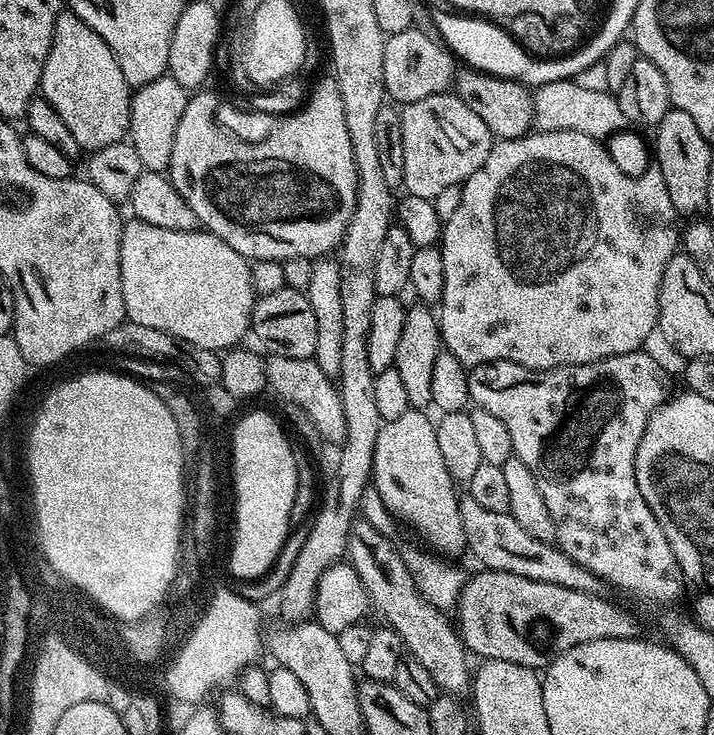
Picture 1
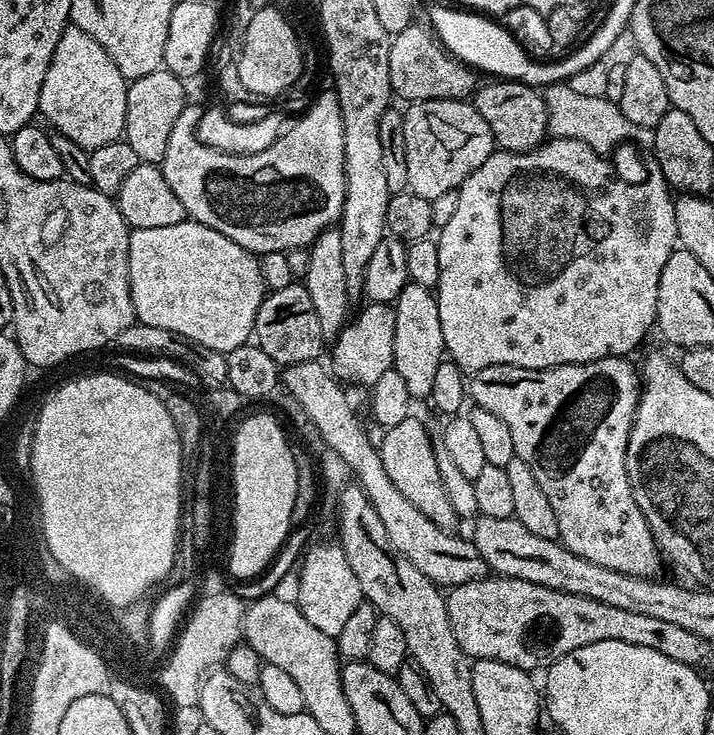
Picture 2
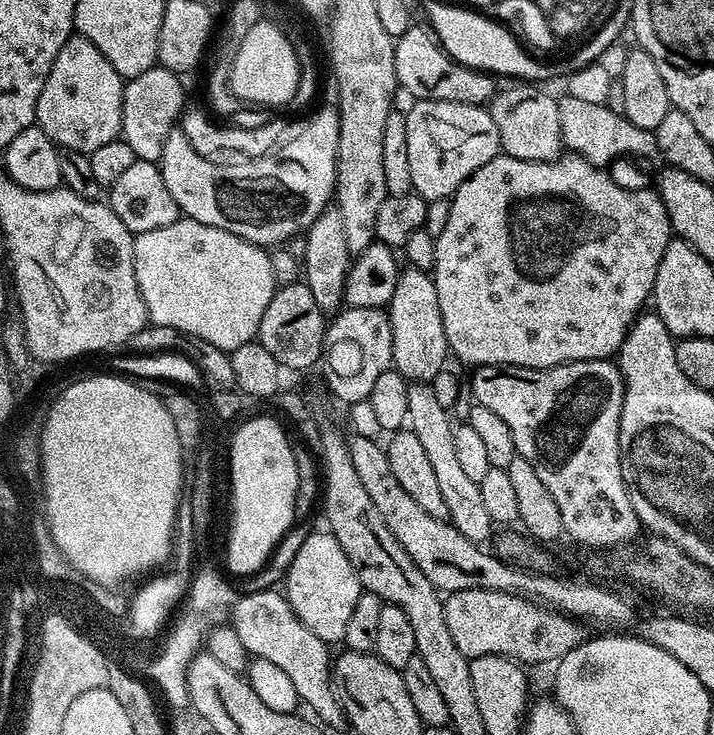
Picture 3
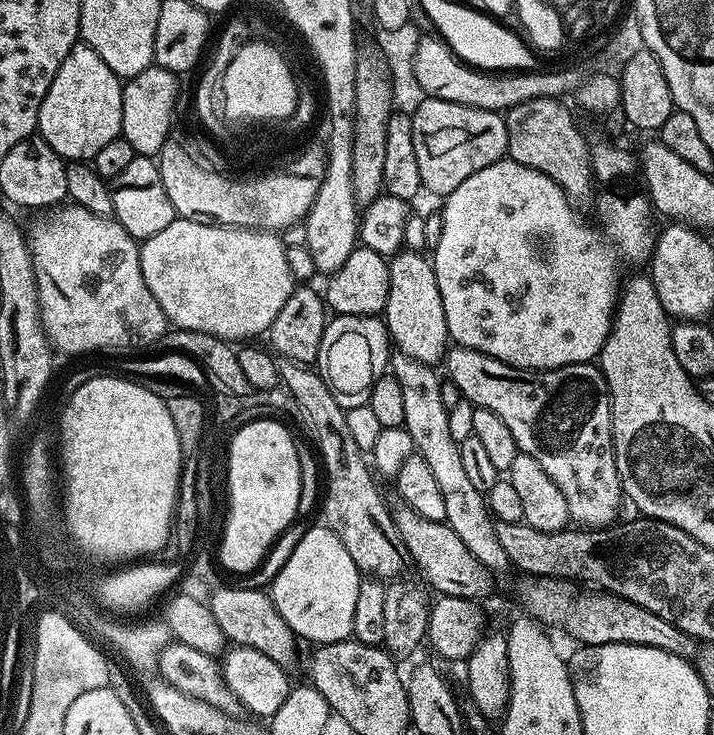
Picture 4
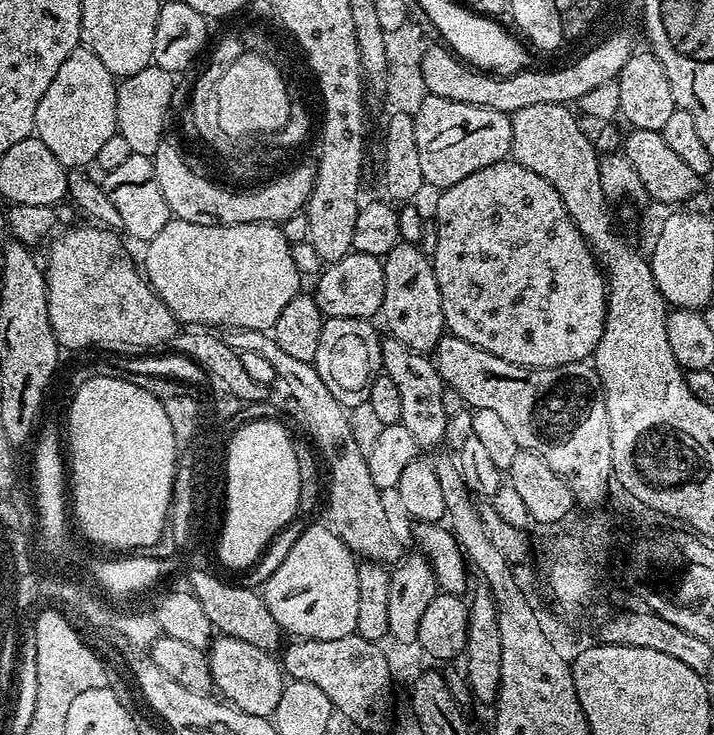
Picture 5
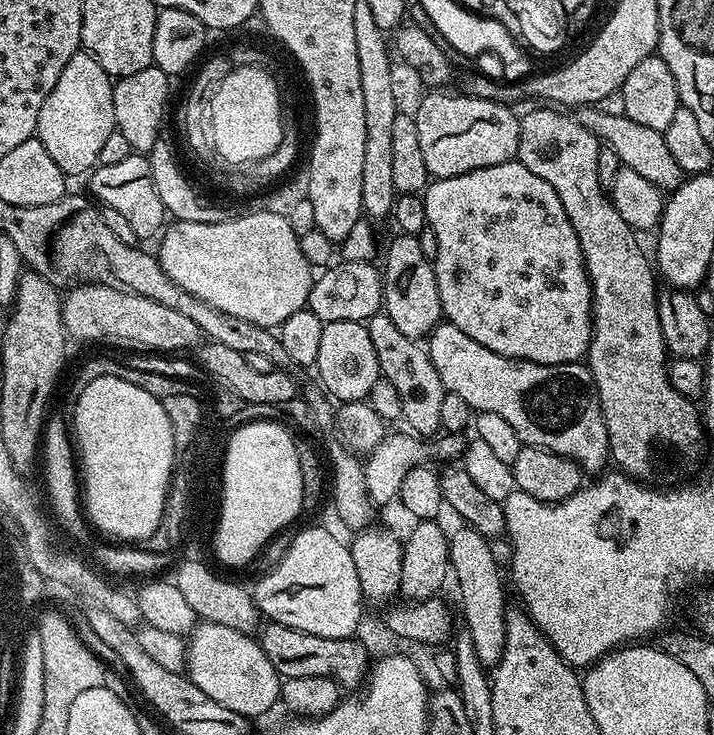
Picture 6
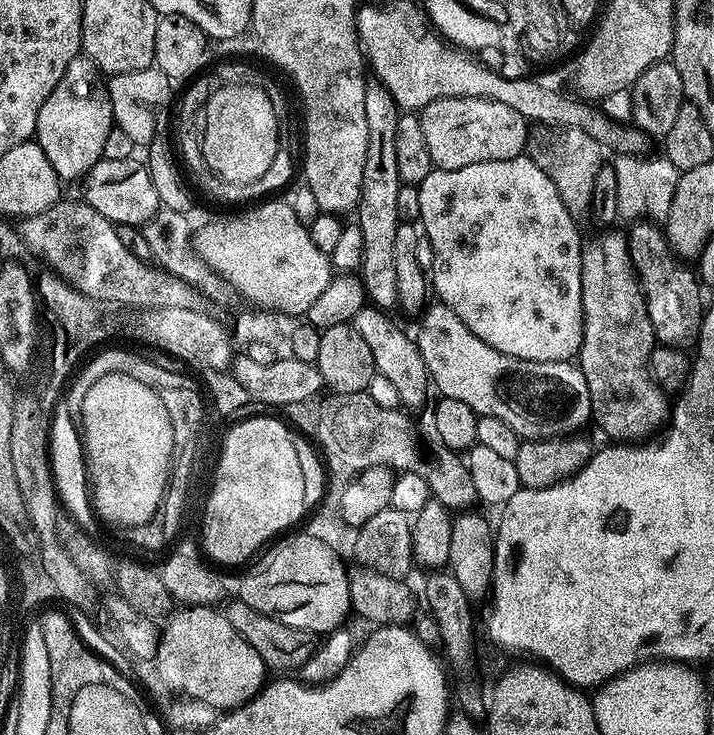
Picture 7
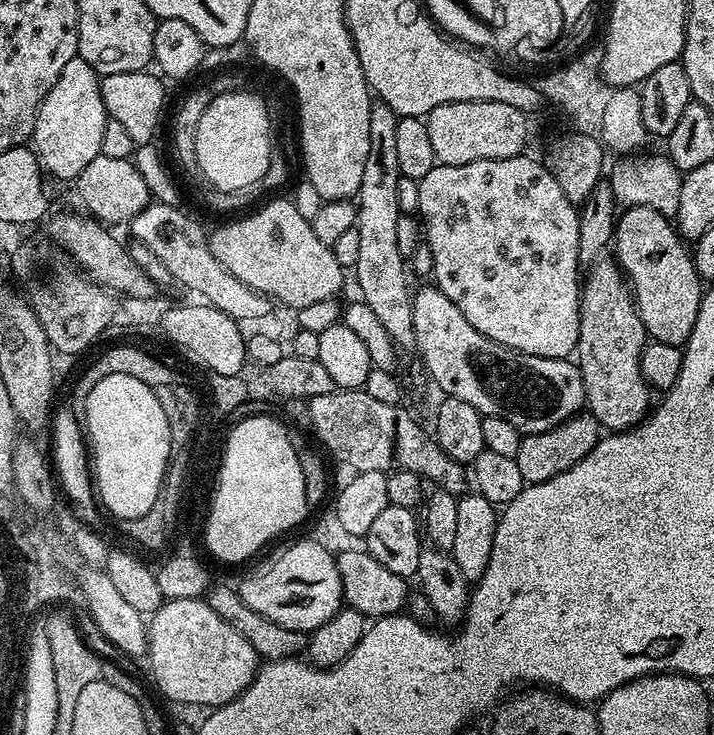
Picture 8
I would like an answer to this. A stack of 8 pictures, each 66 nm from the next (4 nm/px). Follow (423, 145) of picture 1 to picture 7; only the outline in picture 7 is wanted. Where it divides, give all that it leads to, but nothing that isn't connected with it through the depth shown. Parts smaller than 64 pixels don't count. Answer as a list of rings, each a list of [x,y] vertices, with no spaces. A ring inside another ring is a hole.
[[[477,96],[442,98],[419,109],[418,115],[432,163],[441,170],[462,170],[462,166],[474,166],[474,162],[514,158],[528,147],[529,121],[502,102]]]

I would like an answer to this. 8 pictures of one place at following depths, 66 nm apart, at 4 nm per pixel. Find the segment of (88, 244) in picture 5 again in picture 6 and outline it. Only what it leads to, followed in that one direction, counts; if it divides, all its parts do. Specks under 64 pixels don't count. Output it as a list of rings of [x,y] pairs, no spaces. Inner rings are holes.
[[[84,282],[67,289],[60,313],[69,337],[93,340],[96,344],[113,344],[129,353],[180,354],[183,348],[195,349],[201,343],[200,327],[186,314],[162,306],[145,296],[126,292],[116,286],[99,282]]]

